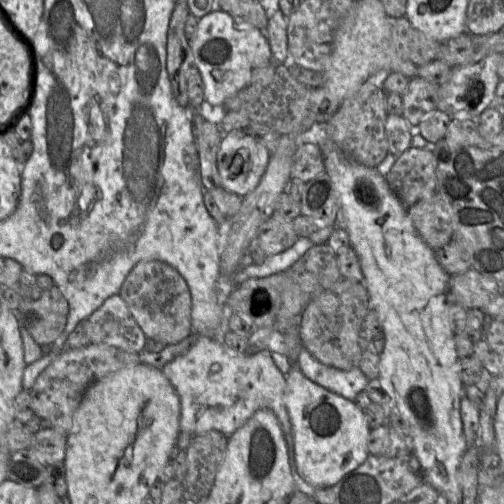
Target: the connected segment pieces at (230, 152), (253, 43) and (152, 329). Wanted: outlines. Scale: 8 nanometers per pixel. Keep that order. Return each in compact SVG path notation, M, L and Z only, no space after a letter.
M239 131L224 133L217 153L217 169L223 186L245 197L262 179L271 154L255 138Z
M211 11L198 20L197 30L189 40L194 64L204 83L204 100L212 106L225 100L247 86L253 72L272 62L271 48L264 33L252 25L240 25L231 15Z
M157 260L137 263L124 279L118 295L147 338L168 345L178 343L192 334L190 290L185 279L171 265Z

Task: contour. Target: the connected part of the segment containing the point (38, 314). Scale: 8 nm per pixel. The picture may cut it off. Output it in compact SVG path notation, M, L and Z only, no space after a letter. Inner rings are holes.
M55 285L50 289L43 290L38 300L32 300L31 296L19 299L19 307L13 312L18 326L25 327L37 344L53 344L65 329L69 314L69 304Z

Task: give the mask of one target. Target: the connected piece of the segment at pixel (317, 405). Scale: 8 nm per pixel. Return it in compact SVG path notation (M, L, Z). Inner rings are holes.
M298 323L286 337L287 356L292 368L286 376L284 403L294 437L294 458L298 474L312 487L333 487L346 475L362 465L368 456L370 428L364 413L352 401L343 398L309 380L295 365L302 348Z

